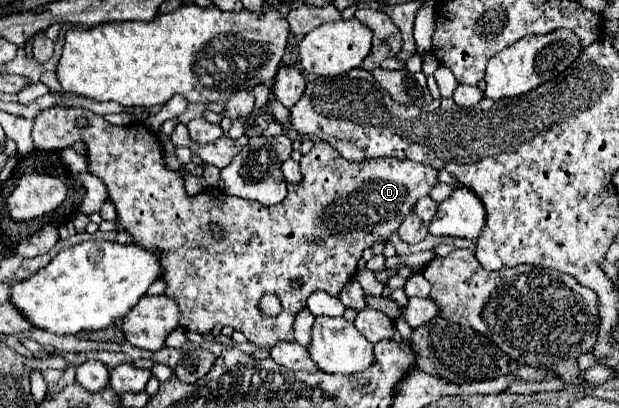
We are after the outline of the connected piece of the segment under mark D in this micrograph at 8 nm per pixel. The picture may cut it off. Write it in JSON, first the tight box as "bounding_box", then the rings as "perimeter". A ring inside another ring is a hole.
{"bounding_box":[33,106,439,346],"perimeter":[[[51,106],[47,110],[41,110],[37,116],[35,116],[35,122],[33,122],[33,142],[35,142],[35,148],[41,148],[41,150],[61,150],[63,146],[71,146],[73,142],[77,142],[77,138],[81,138],[85,144],[87,144],[87,154],[89,154],[89,172],[99,176],[107,190],[109,190],[109,198],[111,202],[115,204],[117,208],[117,222],[121,224],[123,230],[127,230],[131,236],[133,236],[133,242],[135,244],[143,244],[147,248],[157,248],[161,252],[161,266],[163,266],[163,278],[167,280],[167,290],[165,294],[169,298],[173,298],[179,308],[181,308],[181,326],[187,328],[187,330],[193,330],[193,332],[199,332],[199,334],[209,334],[215,326],[231,326],[239,332],[243,332],[247,336],[249,342],[257,344],[257,346],[273,346],[277,342],[291,342],[293,340],[293,322],[295,322],[295,316],[297,312],[301,312],[305,308],[305,302],[307,298],[315,292],[315,290],[325,290],[333,296],[337,296],[337,290],[341,290],[341,286],[353,278],[355,274],[355,268],[357,268],[357,262],[363,254],[365,248],[373,246],[375,242],[381,242],[385,240],[387,236],[395,234],[399,224],[403,222],[405,216],[411,214],[413,206],[417,204],[419,198],[427,196],[431,192],[431,188],[437,186],[439,182],[439,170],[427,166],[427,164],[419,164],[419,162],[413,162],[413,160],[399,160],[399,158],[371,158],[371,160],[361,160],[361,162],[347,162],[345,158],[341,158],[337,154],[337,150],[333,150],[327,142],[317,142],[313,146],[313,150],[301,158],[301,172],[303,172],[303,184],[301,186],[295,186],[295,184],[289,184],[289,198],[285,198],[283,202],[275,204],[275,206],[265,206],[261,202],[253,202],[253,200],[243,200],[243,198],[237,198],[237,196],[229,196],[225,192],[221,192],[219,188],[211,188],[207,192],[201,192],[201,196],[187,196],[185,192],[185,186],[183,186],[183,176],[177,174],[177,172],[169,172],[163,164],[163,152],[161,152],[161,146],[159,146],[159,140],[153,132],[149,132],[143,124],[131,124],[131,126],[113,126],[109,124],[103,116],[99,114],[93,114],[87,110],[87,118],[91,120],[91,128],[77,128],[75,126],[75,120],[83,116],[83,110],[81,108],[65,108],[65,106]],[[209,224],[219,224],[223,226],[225,230],[225,240],[215,240],[211,234],[209,234]],[[265,294],[275,294],[279,300],[281,300],[281,314],[277,316],[265,316],[261,310],[259,310],[259,300],[265,296]]]}

